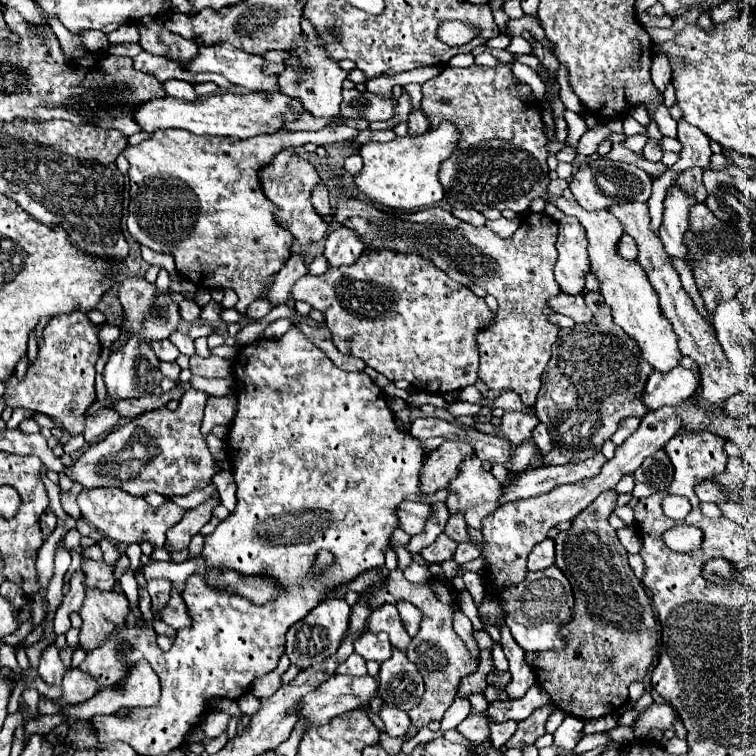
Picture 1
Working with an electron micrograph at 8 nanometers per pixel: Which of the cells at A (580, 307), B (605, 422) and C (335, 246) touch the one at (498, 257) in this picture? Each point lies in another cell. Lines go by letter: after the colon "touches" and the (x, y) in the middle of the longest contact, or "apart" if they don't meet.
A: touches (550, 304)
B: touches (548, 362)
C: touches (355, 232)

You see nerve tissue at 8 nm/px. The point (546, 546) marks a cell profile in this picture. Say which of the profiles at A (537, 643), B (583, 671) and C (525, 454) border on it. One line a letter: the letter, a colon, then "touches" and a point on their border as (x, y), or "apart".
A: touches (541, 569)
B: touches (554, 551)
C: apart

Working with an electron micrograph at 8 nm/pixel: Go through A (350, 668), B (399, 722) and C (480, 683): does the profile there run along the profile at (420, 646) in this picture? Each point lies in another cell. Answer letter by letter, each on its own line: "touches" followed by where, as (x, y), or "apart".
A: apart
B: touches (409, 718)
C: touches (465, 675)

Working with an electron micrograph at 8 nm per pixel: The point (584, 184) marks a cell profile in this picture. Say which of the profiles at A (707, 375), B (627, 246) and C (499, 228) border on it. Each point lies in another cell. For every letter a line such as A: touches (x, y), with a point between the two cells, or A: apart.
A: touches (626, 202)
B: apart
C: apart

